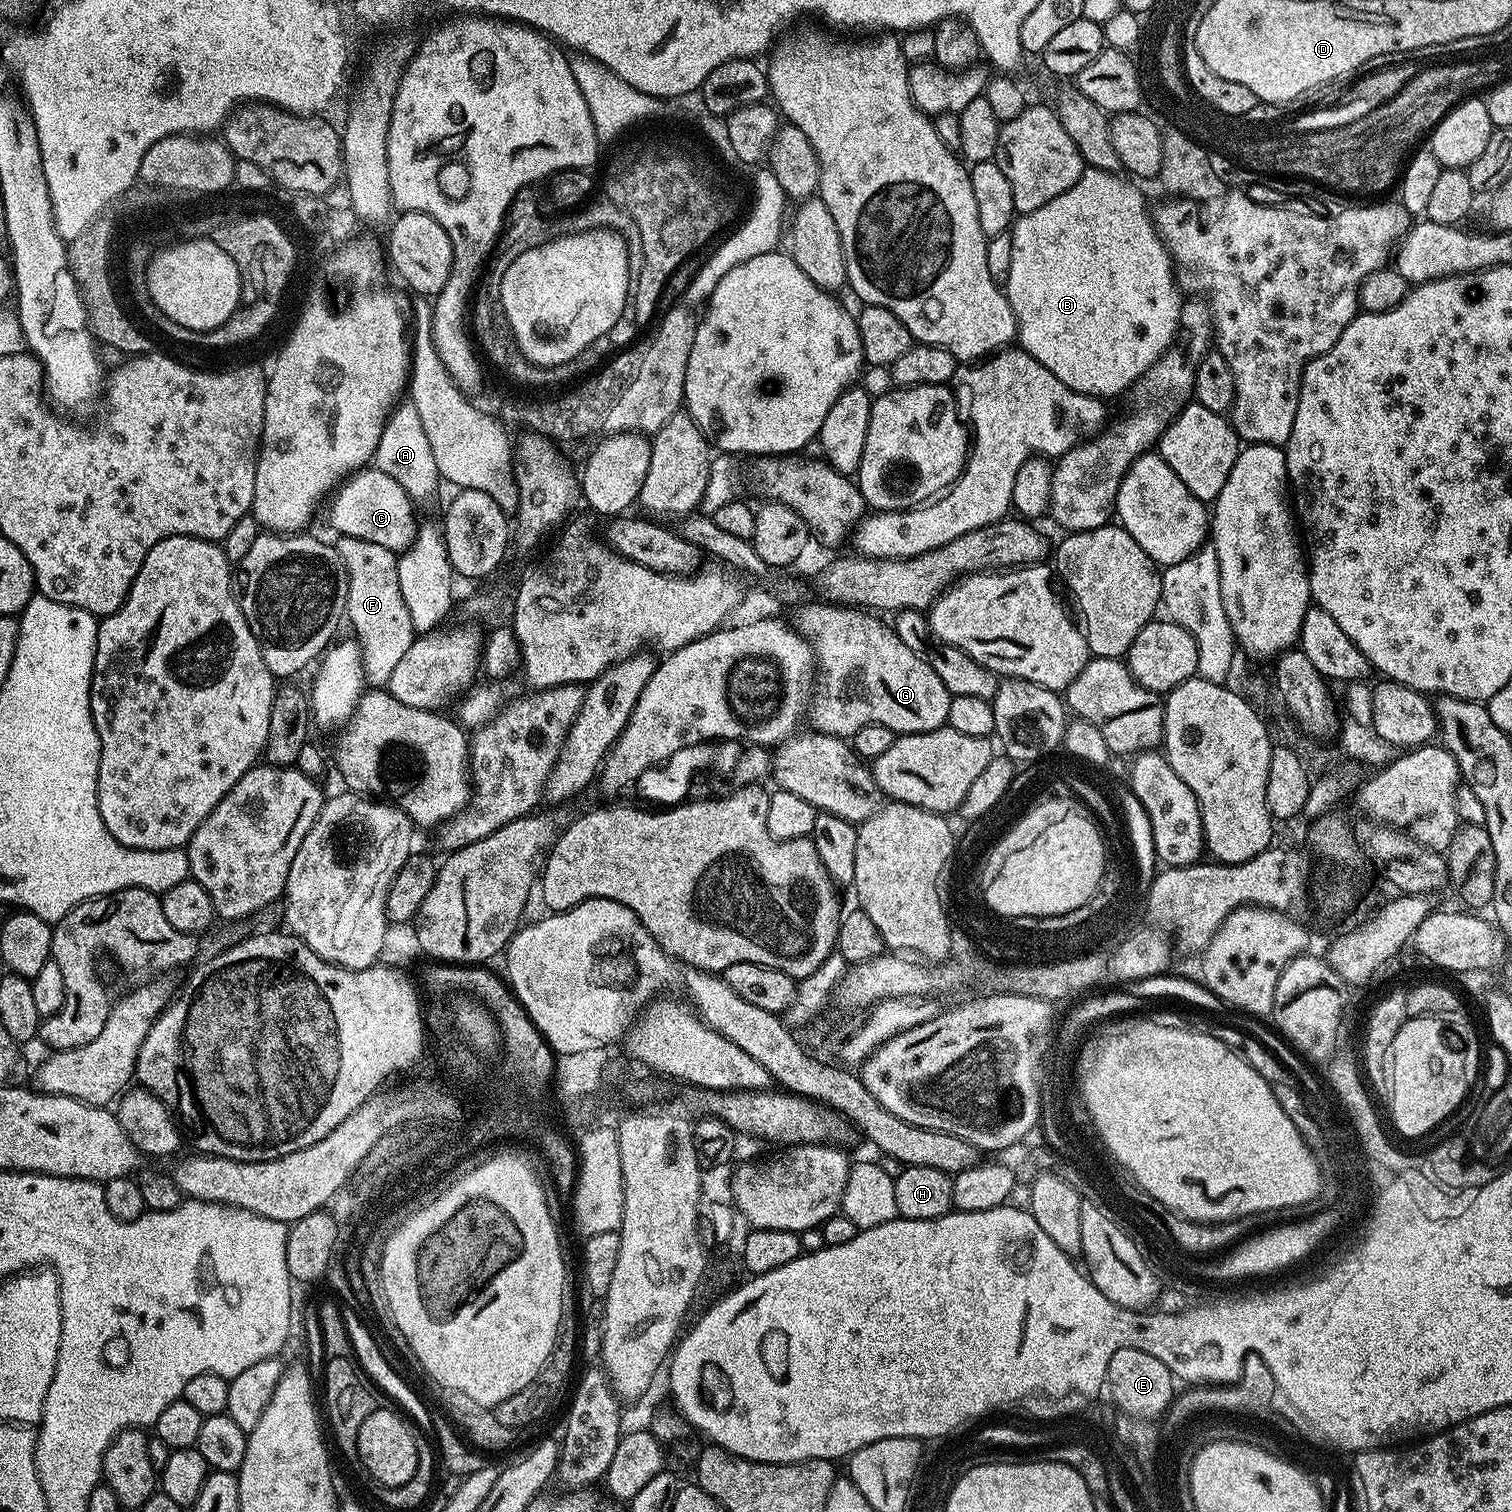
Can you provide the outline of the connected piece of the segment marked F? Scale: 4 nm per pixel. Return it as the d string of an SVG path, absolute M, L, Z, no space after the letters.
M345 535L339 539L336 549L349 583L345 613L356 632L364 680L369 687L385 687L416 637L410 612L402 598L397 570L399 559L394 552L376 542Z

